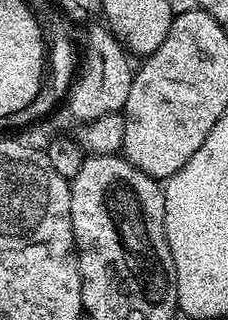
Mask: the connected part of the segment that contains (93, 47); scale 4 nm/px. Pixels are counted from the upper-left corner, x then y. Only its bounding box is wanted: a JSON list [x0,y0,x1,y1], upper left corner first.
[67,24,134,122]

